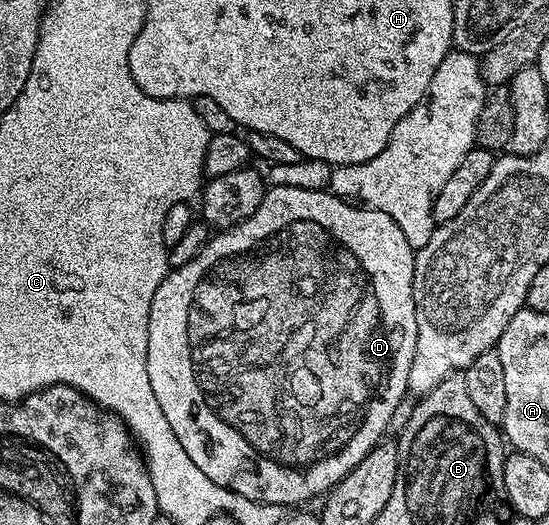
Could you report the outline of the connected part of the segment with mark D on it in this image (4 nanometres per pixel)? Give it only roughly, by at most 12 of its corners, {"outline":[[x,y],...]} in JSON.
{"outline":[[274,185],[170,268],[191,463],[328,494],[409,393],[415,250]]}

